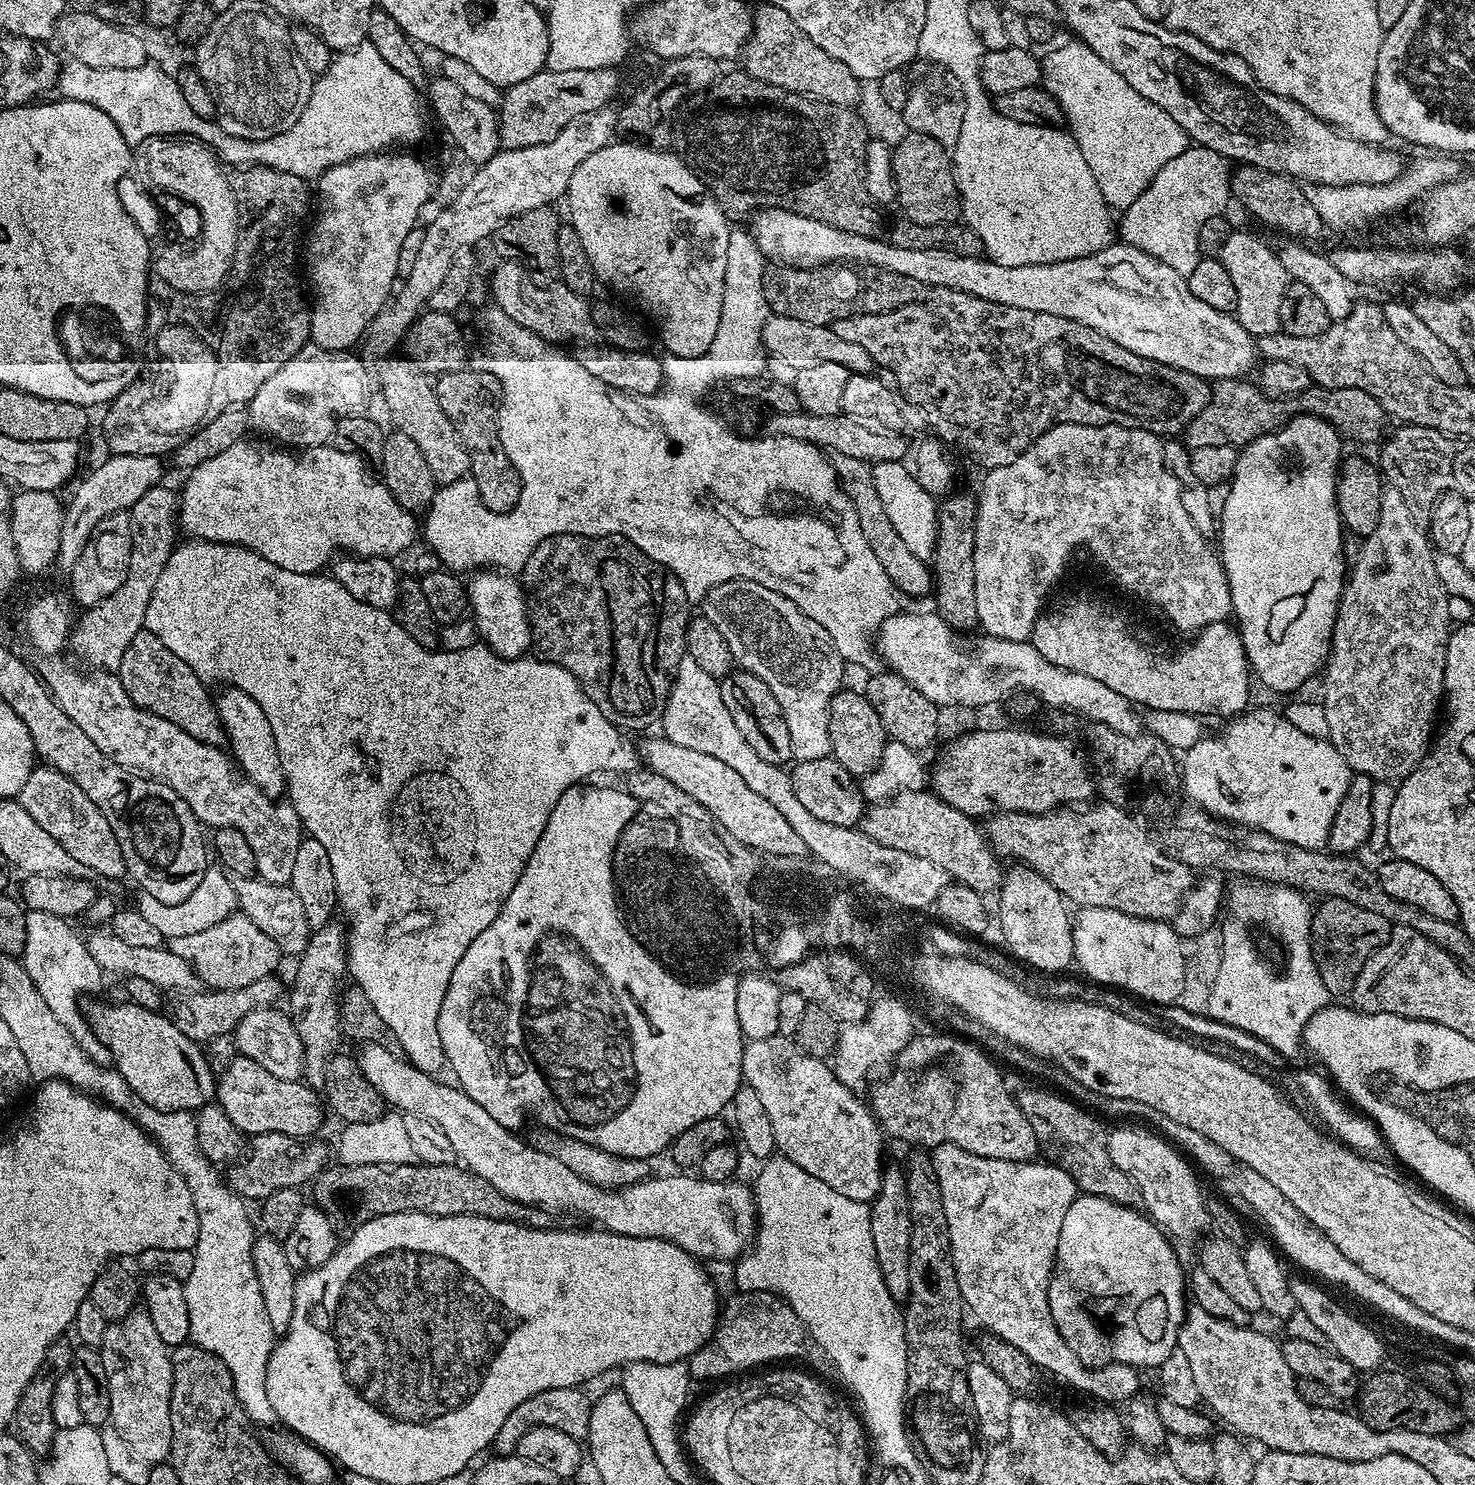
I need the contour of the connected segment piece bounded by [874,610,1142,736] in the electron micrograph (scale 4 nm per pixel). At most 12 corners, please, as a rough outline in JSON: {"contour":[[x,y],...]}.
{"contour":[[901,610],[874,648],[938,706],[1014,692],[1134,736],[1131,700],[1028,640]]}

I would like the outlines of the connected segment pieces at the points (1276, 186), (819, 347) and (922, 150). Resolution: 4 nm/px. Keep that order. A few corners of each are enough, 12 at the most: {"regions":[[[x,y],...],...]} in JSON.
{"regions":[[[1254,164],[1232,173],[1232,195],[1296,242],[1326,232],[1304,188]],[[769,315],[764,350],[796,368],[838,362],[850,374],[874,368],[863,346],[831,326]],[[908,132],[892,148],[896,200],[922,226],[961,219],[946,145]]]}

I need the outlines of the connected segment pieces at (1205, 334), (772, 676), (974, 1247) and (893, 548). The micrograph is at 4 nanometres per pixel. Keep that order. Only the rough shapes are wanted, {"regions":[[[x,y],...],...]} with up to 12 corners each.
{"regions":[[[763,209],[780,266],[855,262],[929,290],[1058,314],[1209,382],[1247,377],[1257,341],[1123,242],[998,266],[903,249]],[[722,582],[702,615],[826,758],[846,661],[790,598]],[[931,1149],[967,1311],[1037,1369],[1108,1406],[1050,1314],[1062,1166]],[[833,455],[858,526],[897,593],[929,595],[932,569],[898,538],[872,465]]]}

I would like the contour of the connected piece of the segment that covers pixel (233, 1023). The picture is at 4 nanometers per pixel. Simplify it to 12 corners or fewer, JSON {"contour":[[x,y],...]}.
{"contour":[[277,975],[238,990],[181,993],[174,1023],[206,1044],[275,1005]]}

